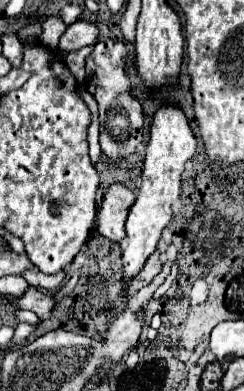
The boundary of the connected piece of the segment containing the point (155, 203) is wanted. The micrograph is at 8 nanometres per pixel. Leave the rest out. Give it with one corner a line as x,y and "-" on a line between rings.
163,106
157,110
151,132
149,132
149,144
147,144
147,156
143,166
143,182
139,196
135,204
129,210
129,218
125,224
125,240
121,244
121,260
123,260
123,290
127,288
127,282
133,280
141,268
145,266
147,258
157,250
157,242
161,238
161,232
171,224
173,220
173,202
179,200
181,190
181,174
185,170
185,162
195,154
197,140
191,134
189,122
185,114
177,106

